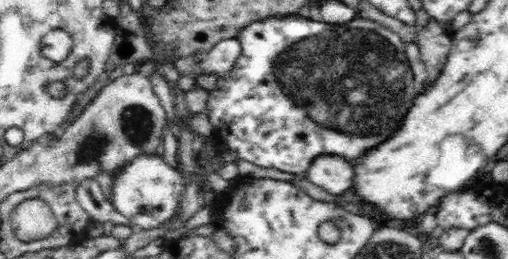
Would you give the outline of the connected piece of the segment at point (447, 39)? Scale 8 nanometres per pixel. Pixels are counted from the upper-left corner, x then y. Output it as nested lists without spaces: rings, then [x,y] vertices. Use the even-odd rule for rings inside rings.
[[[429,19],[425,27],[416,30],[415,43],[420,48],[428,73],[425,83],[431,83],[439,77],[439,71],[443,69],[452,46],[452,36],[452,32],[436,19]]]

